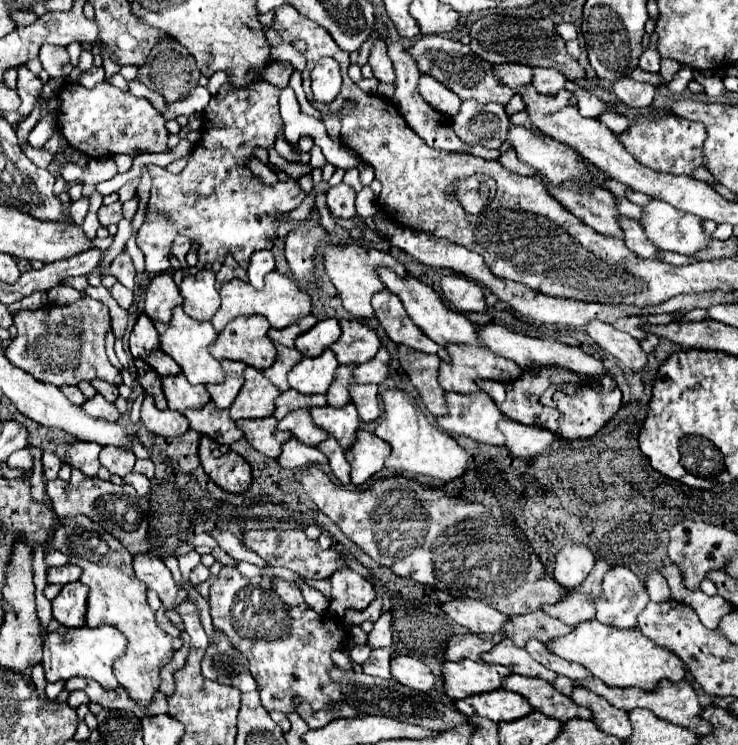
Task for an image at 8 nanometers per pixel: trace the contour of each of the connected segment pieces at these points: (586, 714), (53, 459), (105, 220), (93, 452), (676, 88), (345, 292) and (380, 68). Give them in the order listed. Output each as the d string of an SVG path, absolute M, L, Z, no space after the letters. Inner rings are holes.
M510 674L510 676L506 676L502 688L522 694L534 710L538 710L550 718L556 718L560 722L566 722L572 718L582 718L582 720L592 718L592 712L588 708L582 708L582 706L574 704L568 696L562 696L560 692L556 692L556 688L546 680ZM558 710L564 710L564 712L558 712Z
M44 452L44 456L42 456L42 466L44 466L44 476L46 476L46 480L56 480L62 462L60 462L60 458L58 458L54 452Z
M110 204L110 206L102 206L100 210L100 220L102 220L102 226L108 228L110 224L118 224L122 220L122 204Z
M76 440L66 446L64 462L70 464L72 468L78 468L84 476L96 476L96 472L100 468L100 462L98 462L100 450L102 450L100 444Z
M682 66L682 70L680 70L680 72L674 76L674 80L668 84L668 90L670 90L672 94L680 94L680 92L686 90L686 86L688 86L690 80L692 80L692 68Z
M346 244L346 246L326 246L326 250L324 250L326 274L332 280L332 284L336 286L344 308L354 318L370 318L372 316L370 298L372 298L374 292L380 292L384 288L384 284L380 282L380 278L376 274L376 266L386 266L386 268L394 270L400 276L406 274L404 266L394 256L390 256L390 254L382 252L382 250L376 250L376 248L366 248L366 246L358 246L358 244Z
M382 38L374 40L374 44L372 44L372 48L370 48L370 60L368 60L368 64L372 66L372 72L374 72L374 76L376 76L380 82L392 84L392 82L396 80L392 62L390 62L390 58L388 58L386 42L384 42Z

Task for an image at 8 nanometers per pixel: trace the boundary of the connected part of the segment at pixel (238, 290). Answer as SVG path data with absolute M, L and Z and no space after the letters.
M276 270L264 278L262 290L256 290L252 284L242 282L242 280L230 280L222 286L220 296L222 296L222 306L212 318L212 324L218 332L228 322L232 322L236 316L250 316L250 314L262 314L268 318L268 322L274 328L284 328L286 324L292 324L294 320L300 320L302 316L310 314L310 304L312 304L312 300L308 300L308 294L302 286L298 286L292 278L288 278Z

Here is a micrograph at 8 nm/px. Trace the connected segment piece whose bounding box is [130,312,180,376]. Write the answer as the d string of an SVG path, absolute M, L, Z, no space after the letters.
M144 312L138 316L136 326L130 334L130 352L134 358L142 358L144 362L148 362L160 376L180 374L180 366L160 350L158 332Z

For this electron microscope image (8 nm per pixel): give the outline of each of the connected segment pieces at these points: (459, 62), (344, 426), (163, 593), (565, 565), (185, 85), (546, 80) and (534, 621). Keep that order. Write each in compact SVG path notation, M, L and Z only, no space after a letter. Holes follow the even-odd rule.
M422 36L406 52L410 52L410 56L414 56L420 74L428 74L434 80L440 80L440 84L444 84L448 90L456 92L460 96L460 100L472 98L472 100L478 100L478 104L496 102L496 104L506 106L508 100L514 96L512 88L498 84L498 80L492 74L492 66L488 62L484 62L482 58L474 56L474 52L470 52L470 46L464 46L458 40L450 40L450 38L442 38L442 36Z
M346 404L342 408L334 406L322 406L322 408L310 408L312 422L332 434L338 444L346 450L352 446L356 432L360 428L360 416L356 412L354 404Z
M138 554L138 556L134 556L134 572L136 572L138 580L142 580L150 590L154 590L160 596L166 610L170 610L178 590L176 590L176 582L172 580L172 574L166 568L166 564L162 562L162 558L150 556L150 554Z
M568 542L558 554L554 564L554 578L566 588L578 588L594 566L594 556L586 544Z
M162 40L154 46L148 56L148 64L138 68L138 74L140 82L144 82L150 90L160 92L168 104L180 100L192 88L196 88L200 78L200 70L186 48L168 40ZM166 52L170 52L168 60Z
M534 68L534 78L532 78L532 86L542 92L542 94L548 94L548 96L554 96L560 88L564 88L566 84L566 76L562 76L560 72L556 70L542 70L542 68Z
M542 610L530 612L526 616L514 616L510 618L510 628L502 632L506 638L510 638L516 646L524 648L530 638L536 638L544 644L554 640L554 634L568 634L572 628L566 626L564 622L546 616Z

